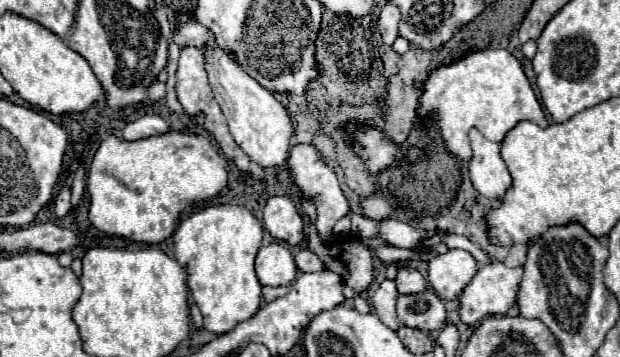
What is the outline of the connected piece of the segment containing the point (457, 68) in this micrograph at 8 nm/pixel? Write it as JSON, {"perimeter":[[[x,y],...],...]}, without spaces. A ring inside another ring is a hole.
{"perimeter":[[[506,49],[472,51],[452,65],[434,69],[428,79],[418,85],[418,89],[422,91],[420,113],[424,123],[438,125],[446,147],[466,161],[470,159],[470,127],[476,127],[486,139],[502,141],[518,121],[532,121],[540,127],[548,125],[518,59]],[[432,115],[436,121],[432,121]]]}

